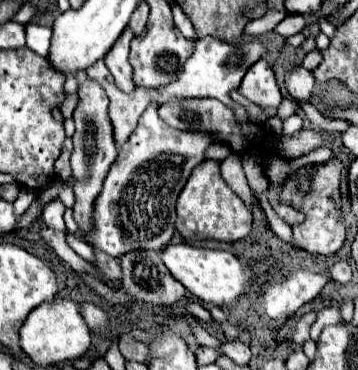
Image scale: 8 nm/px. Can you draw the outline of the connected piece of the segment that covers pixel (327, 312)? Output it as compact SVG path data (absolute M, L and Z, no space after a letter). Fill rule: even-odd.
M323 308L321 312L317 312L317 320L315 320L313 326L311 326L311 338L317 342L321 330L323 330L325 326L329 326L329 324L337 324L339 320L341 320L339 308Z

